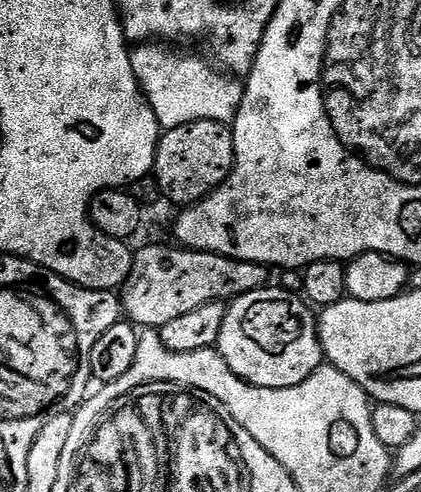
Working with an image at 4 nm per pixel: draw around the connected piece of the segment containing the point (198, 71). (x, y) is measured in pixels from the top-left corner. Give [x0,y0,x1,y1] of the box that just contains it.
[131,44,245,131]

